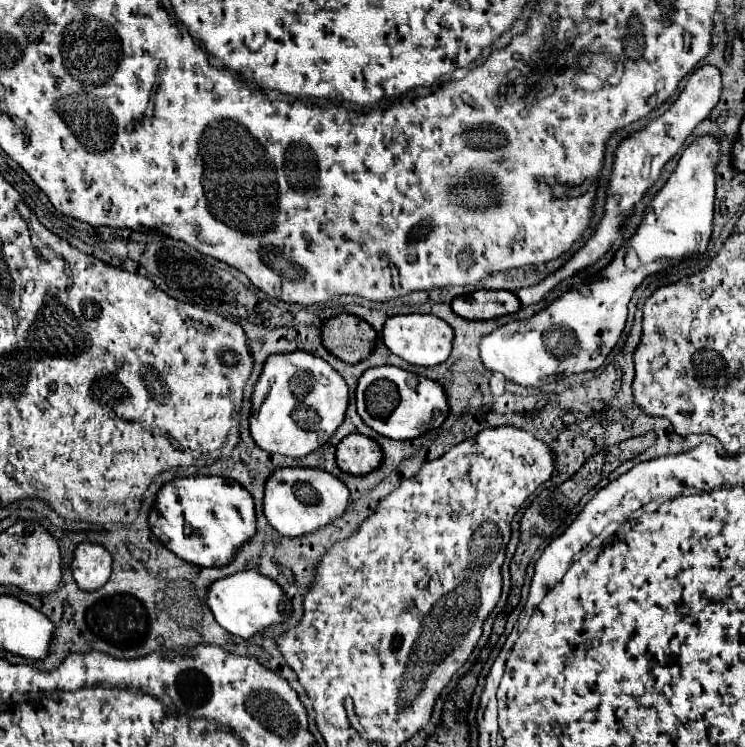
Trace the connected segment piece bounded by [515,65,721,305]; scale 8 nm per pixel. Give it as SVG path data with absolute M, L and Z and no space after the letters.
M703 65L699 67L687 81L685 89L681 91L681 95L677 97L677 101L657 119L653 119L651 123L647 123L643 129L635 131L633 135L629 135L627 139L623 139L613 155L613 169L611 169L611 177L607 183L607 201L605 201L605 215L599 221L599 225L595 227L593 235L585 241L585 245L573 253L573 257L555 273L551 273L549 277L545 277L541 283L537 285L529 285L529 287L521 287L515 291L515 297L519 299L521 305L531 305L531 303L539 303L549 291L553 291L559 283L571 279L577 271L597 263L607 249L611 247L613 241L619 239L619 227L625 221L625 217L631 215L633 205L643 197L643 193L653 185L653 181L659 177L661 169L665 167L665 163L683 147L685 139L691 135L691 131L703 121L707 119L707 115L711 113L711 109L719 103L721 97L721 73L717 67L713 65Z

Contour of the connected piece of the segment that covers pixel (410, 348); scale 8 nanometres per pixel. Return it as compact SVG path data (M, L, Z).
M419 313L393 315L383 325L381 341L385 343L385 347L391 353L405 359L407 363L433 367L433 365L445 363L449 359L451 347L453 347L453 329L443 319L439 319L435 315L419 315Z

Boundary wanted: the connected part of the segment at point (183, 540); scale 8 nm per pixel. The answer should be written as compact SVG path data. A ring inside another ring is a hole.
M175 477L165 483L149 511L149 529L161 539L167 537L167 549L187 563L199 567L223 567L237 549L255 535L253 497L239 483L225 477Z

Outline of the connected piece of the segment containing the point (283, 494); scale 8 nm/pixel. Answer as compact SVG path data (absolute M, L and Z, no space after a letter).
M283 467L279 471L273 471L273 475L269 475L265 483L263 513L269 525L279 531L279 535L301 537L341 517L347 509L347 501L349 501L349 491L335 475L323 469Z

